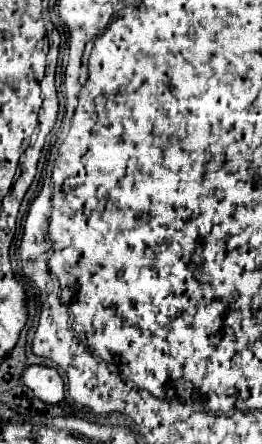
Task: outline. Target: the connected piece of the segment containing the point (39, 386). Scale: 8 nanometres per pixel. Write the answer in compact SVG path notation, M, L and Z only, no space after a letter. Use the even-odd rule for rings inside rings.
M30 365L24 369L20 381L34 391L44 403L60 403L64 399L64 383L56 369L46 365Z

